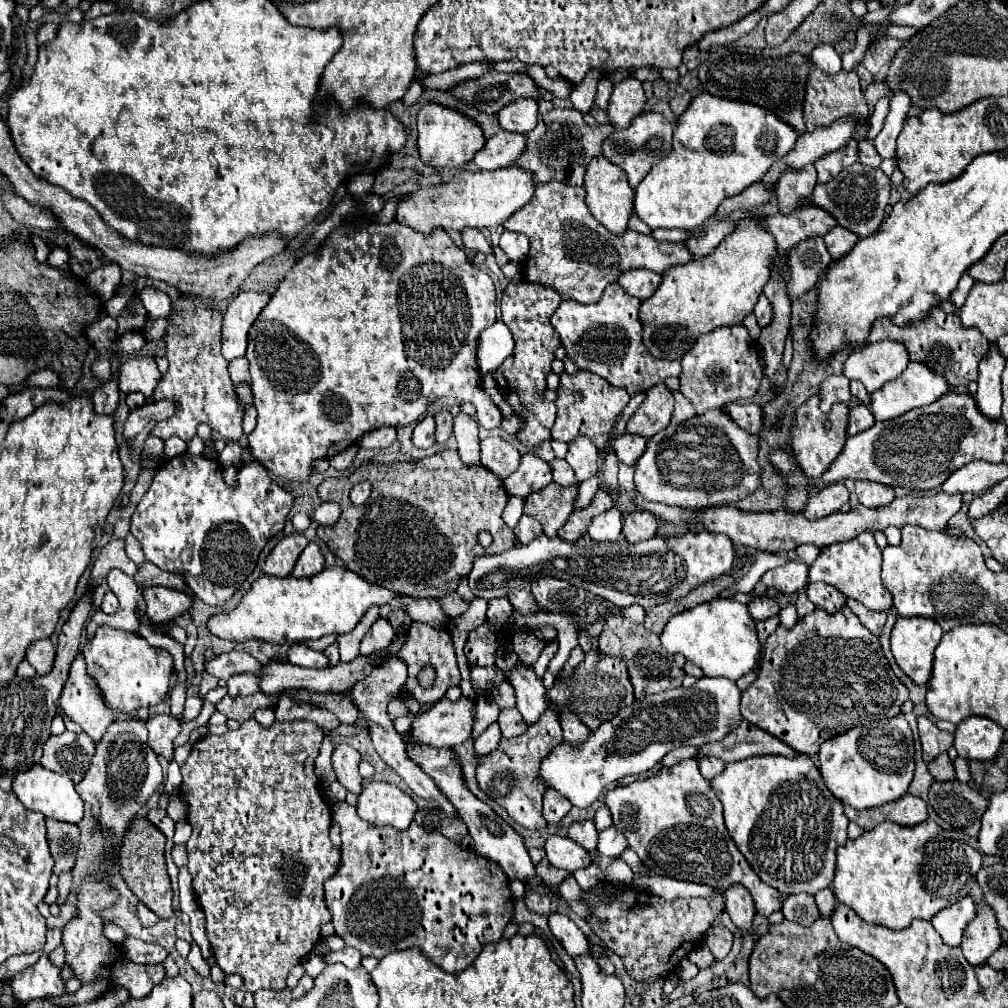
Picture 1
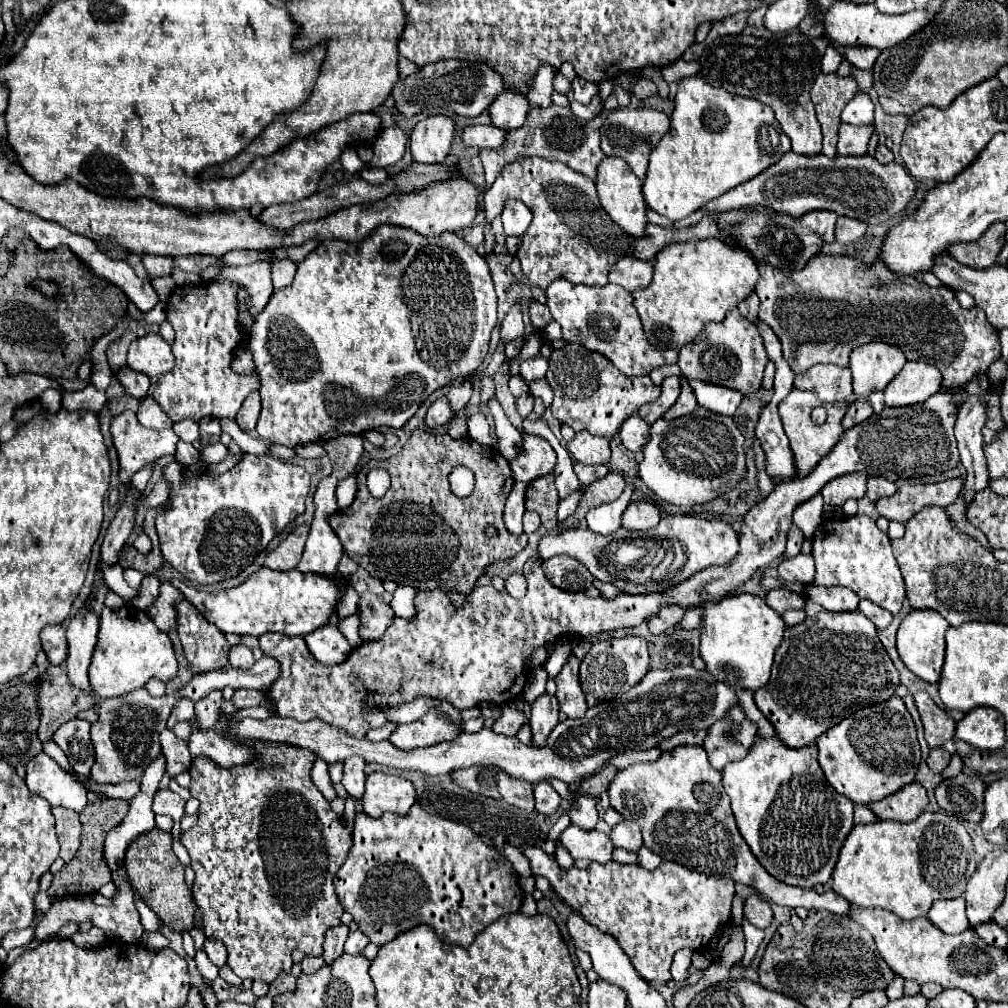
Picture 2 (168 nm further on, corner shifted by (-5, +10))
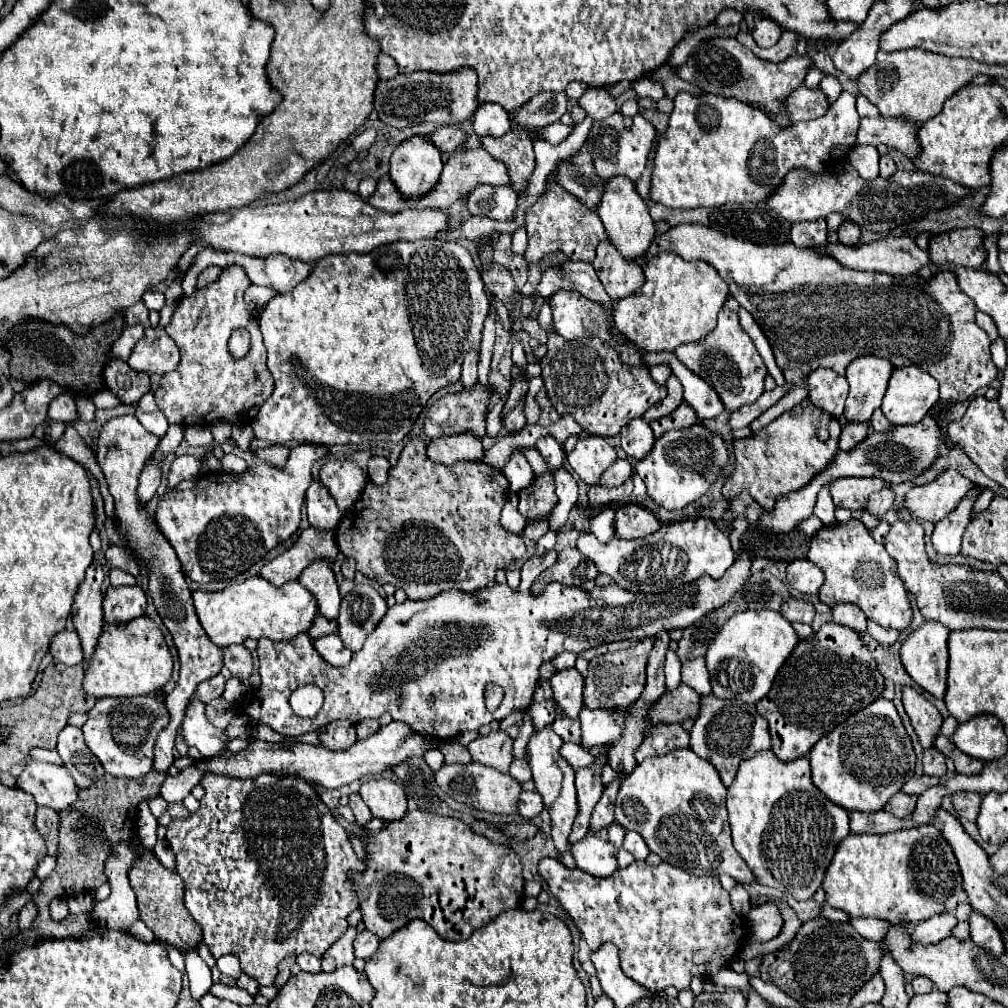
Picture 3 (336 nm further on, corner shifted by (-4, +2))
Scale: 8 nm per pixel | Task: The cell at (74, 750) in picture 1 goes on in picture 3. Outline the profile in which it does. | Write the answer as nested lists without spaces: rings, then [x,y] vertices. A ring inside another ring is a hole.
[[[64,727],[58,735],[56,751],[60,753],[66,769],[70,771],[80,789],[88,789],[104,775],[100,761],[84,743],[80,727]]]

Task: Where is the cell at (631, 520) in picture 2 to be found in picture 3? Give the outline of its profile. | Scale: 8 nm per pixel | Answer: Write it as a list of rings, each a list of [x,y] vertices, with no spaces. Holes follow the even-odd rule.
[[[630,503],[616,509],[616,537],[618,539],[638,539],[654,533],[660,521],[654,513],[642,505]]]

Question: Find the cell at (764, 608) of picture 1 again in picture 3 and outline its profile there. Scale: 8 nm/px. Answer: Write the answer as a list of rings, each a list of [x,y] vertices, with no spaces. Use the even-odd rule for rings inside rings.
[[[788,599],[788,603],[784,603],[784,607],[780,609],[780,613],[790,621],[790,623],[806,623],[812,625],[812,619],[816,615],[814,605],[804,601],[804,599]]]

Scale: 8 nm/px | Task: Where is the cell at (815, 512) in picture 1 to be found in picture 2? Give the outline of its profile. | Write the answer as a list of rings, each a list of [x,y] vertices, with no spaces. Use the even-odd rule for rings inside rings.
[[[849,473],[849,475],[841,475],[833,481],[829,481],[821,489],[825,505],[841,507],[851,497],[861,499],[865,495],[865,481],[867,481],[865,473]]]

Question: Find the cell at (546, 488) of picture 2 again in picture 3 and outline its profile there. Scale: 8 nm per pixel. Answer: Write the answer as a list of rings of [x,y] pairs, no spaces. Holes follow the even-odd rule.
[[[550,473],[536,477],[530,487],[518,493],[518,501],[518,511],[524,515],[524,519],[536,521],[548,517],[558,503],[554,493],[554,477]]]

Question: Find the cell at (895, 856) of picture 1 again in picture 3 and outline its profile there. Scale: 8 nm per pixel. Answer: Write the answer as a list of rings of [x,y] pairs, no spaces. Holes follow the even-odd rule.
[[[934,823],[900,829],[886,835],[848,835],[836,847],[836,853],[824,873],[822,889],[826,891],[826,903],[846,911],[852,917],[878,917],[888,919],[892,925],[902,921],[918,923],[940,913],[954,913],[956,905],[964,901],[964,889],[960,883],[960,871],[956,857]]]

